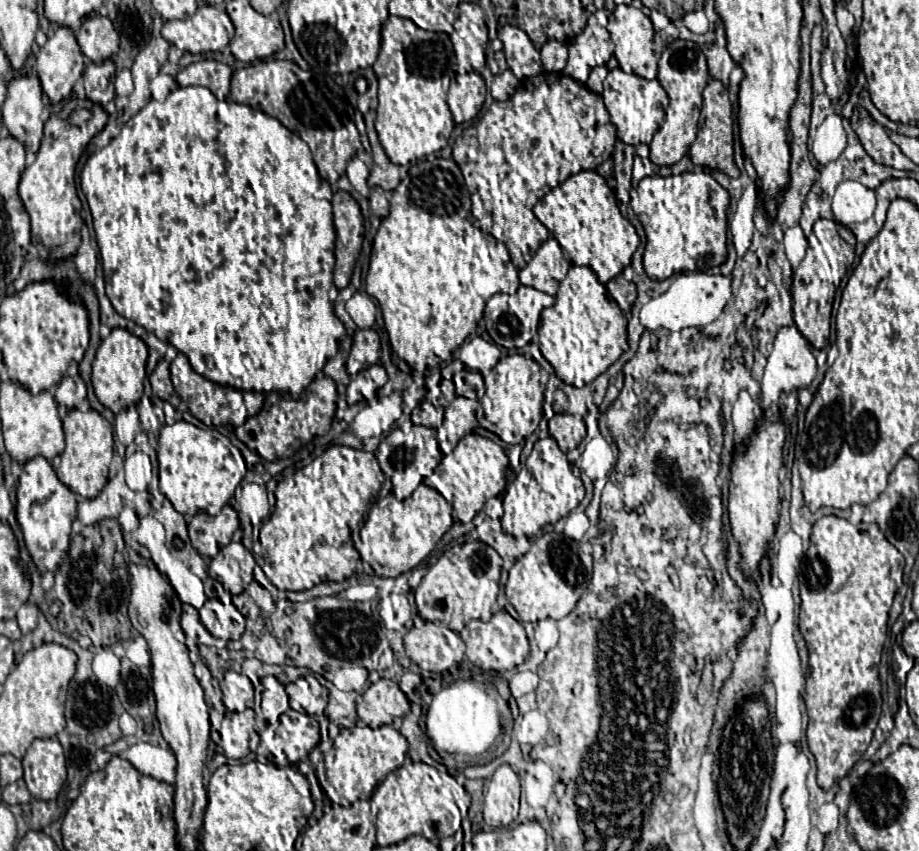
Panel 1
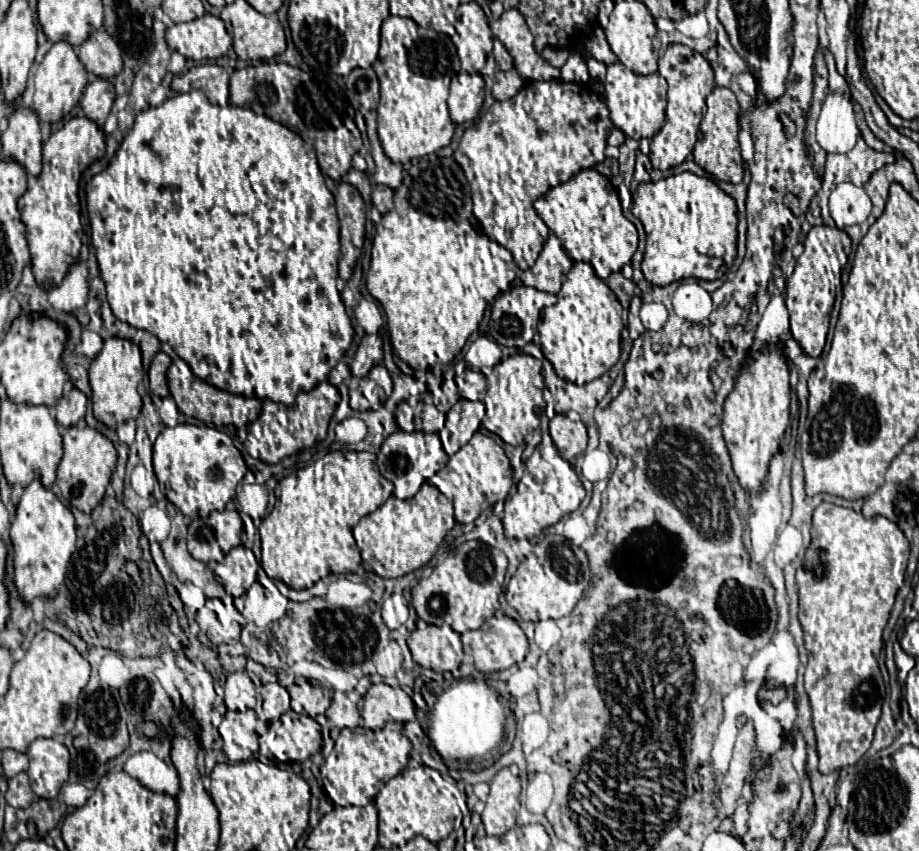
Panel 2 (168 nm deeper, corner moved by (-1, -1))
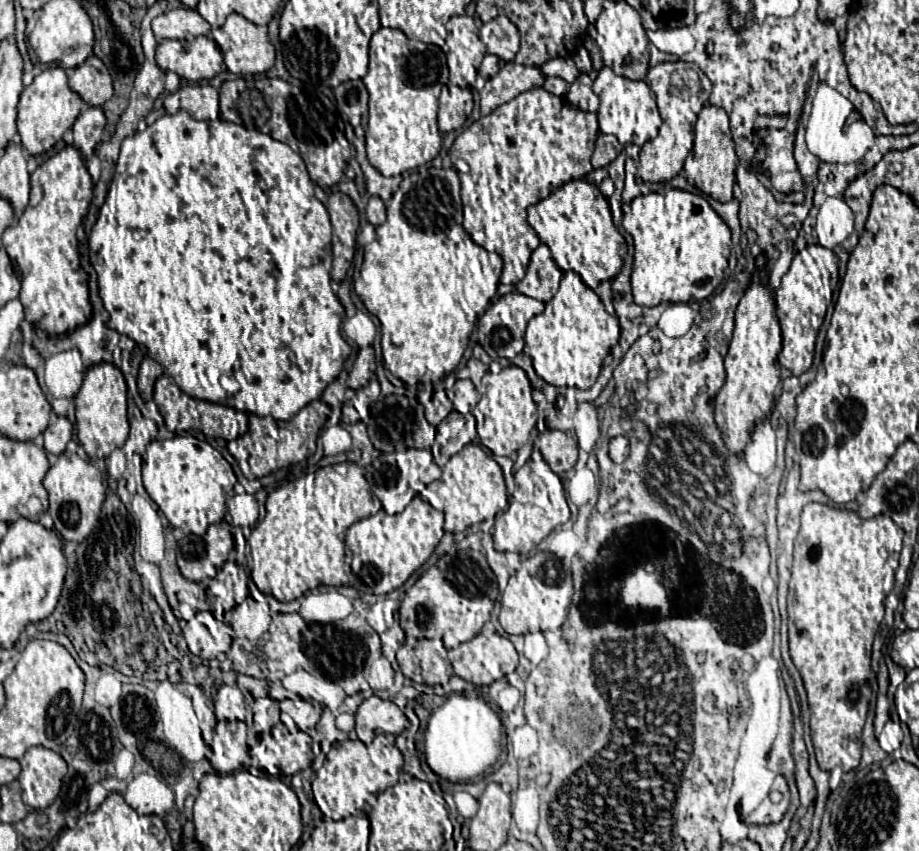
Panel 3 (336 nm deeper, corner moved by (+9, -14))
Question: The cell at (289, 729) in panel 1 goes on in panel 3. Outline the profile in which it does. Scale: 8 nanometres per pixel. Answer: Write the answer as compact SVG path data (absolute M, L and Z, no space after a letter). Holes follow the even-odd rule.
M279 722L271 729L268 736L250 749L256 753L260 767L269 775L293 776L309 767L313 761L311 737L303 731L290 733L286 726Z

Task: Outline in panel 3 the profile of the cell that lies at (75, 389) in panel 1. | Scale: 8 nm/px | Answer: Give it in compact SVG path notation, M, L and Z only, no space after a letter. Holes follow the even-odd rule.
M58 416L44 432L44 450L48 454L62 454L66 450L66 444L72 438L72 424L66 416Z

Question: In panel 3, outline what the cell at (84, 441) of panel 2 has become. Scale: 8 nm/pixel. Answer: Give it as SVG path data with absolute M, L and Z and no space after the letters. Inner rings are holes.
M64 452L58 456L56 464L50 466L48 474L44 476L44 488L50 498L50 516L54 520L54 528L62 534L64 540L82 542L100 518L100 508L106 498L106 488L102 482L102 472L92 466L88 460L80 458L78 454Z

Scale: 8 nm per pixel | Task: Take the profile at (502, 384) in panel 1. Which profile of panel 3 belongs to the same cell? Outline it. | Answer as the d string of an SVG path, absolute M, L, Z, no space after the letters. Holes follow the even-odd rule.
M506 366L498 372L488 370L482 376L478 390L480 390L480 402L472 410L472 414L478 422L480 442L496 456L516 454L516 450L528 442L530 430L536 426L538 420L538 410L532 398L533 387L526 372L518 366Z

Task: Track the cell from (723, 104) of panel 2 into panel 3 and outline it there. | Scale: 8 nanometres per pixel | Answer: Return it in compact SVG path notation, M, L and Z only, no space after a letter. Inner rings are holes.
M706 104L702 112L698 114L696 126L694 126L694 148L692 148L684 172L688 184L696 186L704 194L712 196L718 202L730 202L732 200L732 188L736 182L736 166L738 166L738 156L734 152L734 140L728 128L728 114L712 104Z

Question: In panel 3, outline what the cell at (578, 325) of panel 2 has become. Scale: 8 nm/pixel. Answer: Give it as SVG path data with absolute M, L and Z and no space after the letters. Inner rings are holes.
M564 272L560 288L546 310L528 322L523 353L532 358L536 374L552 386L590 388L606 354L620 338L620 322L604 310L600 298L574 272Z

